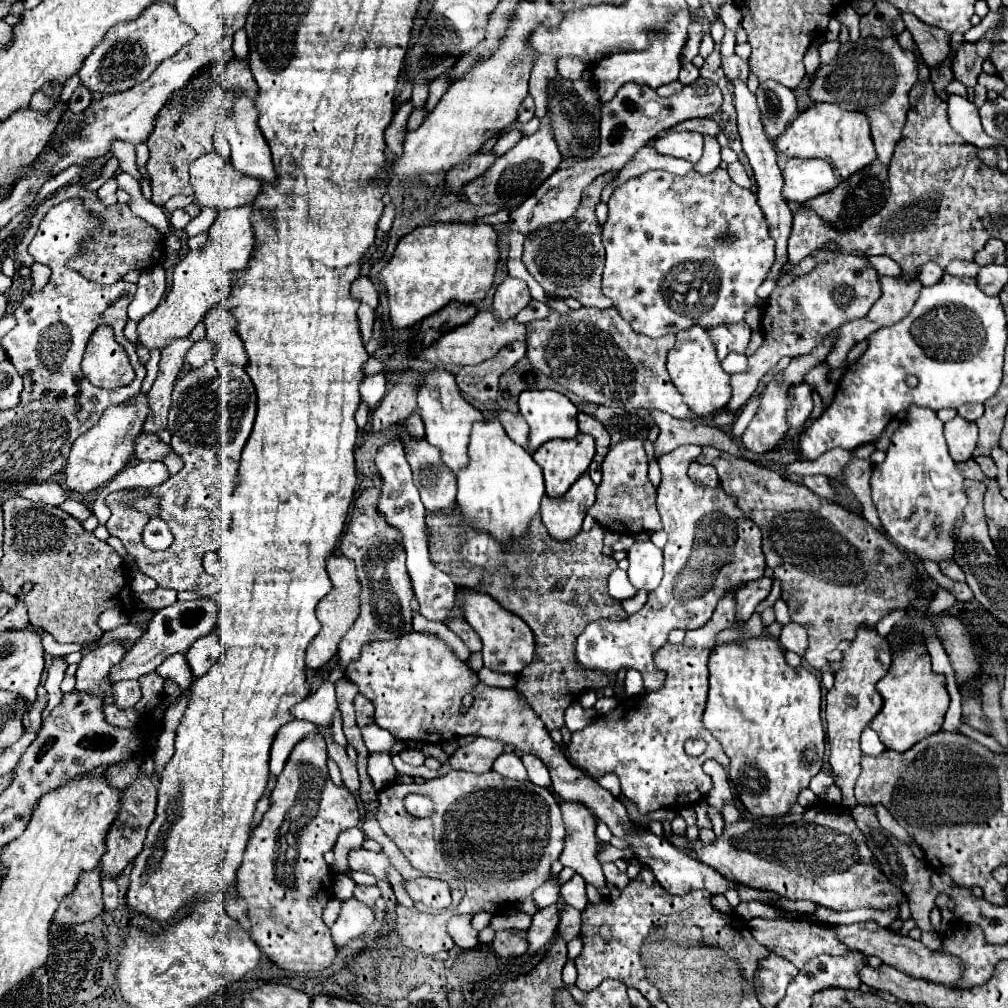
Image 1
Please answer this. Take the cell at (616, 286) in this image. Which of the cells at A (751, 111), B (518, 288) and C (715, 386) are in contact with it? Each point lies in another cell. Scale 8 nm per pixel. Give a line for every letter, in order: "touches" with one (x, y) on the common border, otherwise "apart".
A: touches (768, 226)
B: apart
C: touches (692, 326)

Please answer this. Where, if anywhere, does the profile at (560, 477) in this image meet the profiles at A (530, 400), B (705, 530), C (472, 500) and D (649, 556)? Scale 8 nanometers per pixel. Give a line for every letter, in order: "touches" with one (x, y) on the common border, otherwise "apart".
A: touches (553, 439)
B: apart
C: touches (541, 470)
D: apart

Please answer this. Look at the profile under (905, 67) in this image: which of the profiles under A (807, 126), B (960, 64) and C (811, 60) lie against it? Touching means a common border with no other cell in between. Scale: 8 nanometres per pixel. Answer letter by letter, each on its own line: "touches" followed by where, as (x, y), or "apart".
A: touches (854, 111)
B: apart
C: touches (814, 72)

